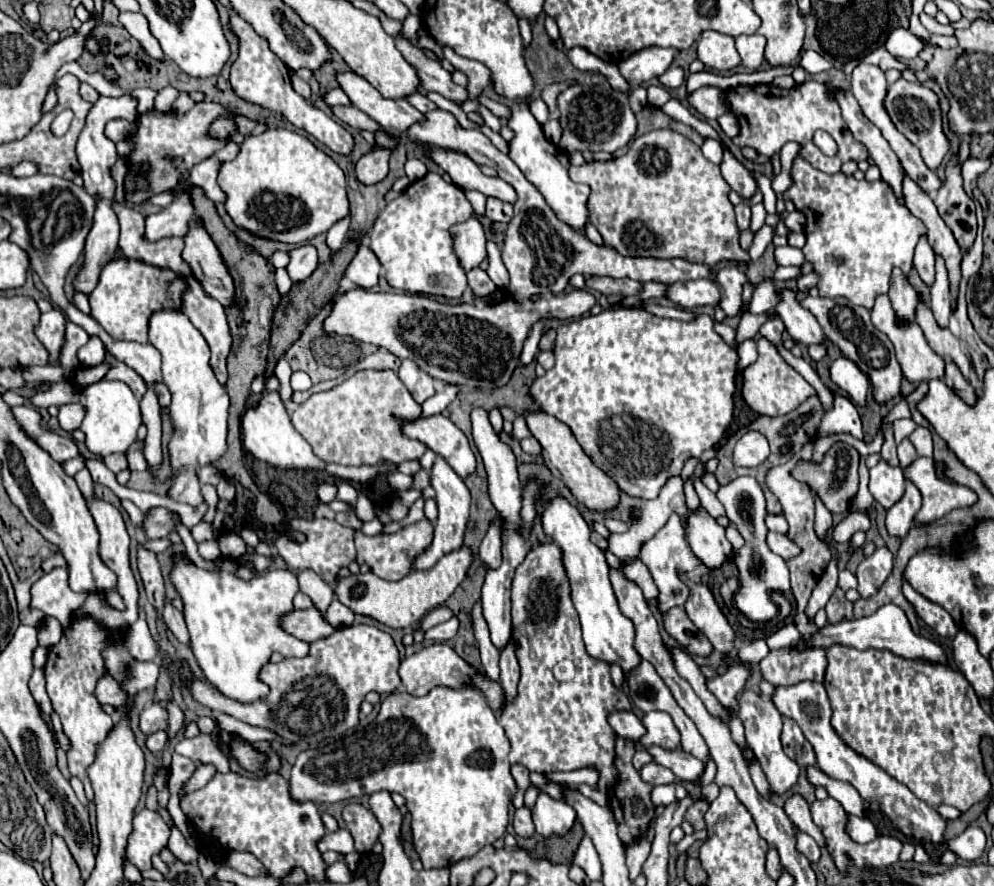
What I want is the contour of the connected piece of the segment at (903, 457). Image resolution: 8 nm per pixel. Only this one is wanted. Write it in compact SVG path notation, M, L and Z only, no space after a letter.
M903 439L897 447L897 453L899 453L899 461L901 461L901 467L909 465L913 459L917 459L917 453L913 449L913 445L909 443L909 439Z

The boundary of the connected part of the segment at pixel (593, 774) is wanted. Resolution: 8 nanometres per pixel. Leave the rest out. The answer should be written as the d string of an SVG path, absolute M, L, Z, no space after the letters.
M581 767L581 769L575 769L575 771L565 773L551 773L549 777L551 777L551 779L565 777L565 783L568 783L568 777L574 777L575 782L587 783L591 785L593 789L597 789L597 785L599 785L599 771L597 771L597 769L591 769L591 767Z

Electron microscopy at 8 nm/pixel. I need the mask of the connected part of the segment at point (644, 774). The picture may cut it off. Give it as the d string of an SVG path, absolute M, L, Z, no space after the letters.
M653 761L647 763L647 765L641 769L641 779L647 781L647 783L651 783L651 785L675 783L675 775L673 775L669 769L665 769L665 767L661 767L661 765L653 763Z

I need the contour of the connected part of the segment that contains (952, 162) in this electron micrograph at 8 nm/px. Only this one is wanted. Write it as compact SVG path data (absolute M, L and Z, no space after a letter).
M953 155L945 167L945 181L935 197L935 207L947 227L953 231L957 243L961 247L971 247L975 239L977 219L975 219L975 203L963 189L961 177L961 161L959 155Z

